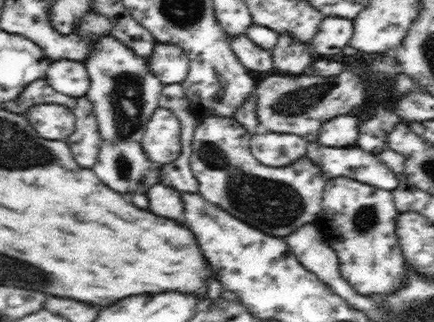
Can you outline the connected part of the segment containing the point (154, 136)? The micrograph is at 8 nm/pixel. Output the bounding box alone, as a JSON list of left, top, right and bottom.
[141,107,181,166]

